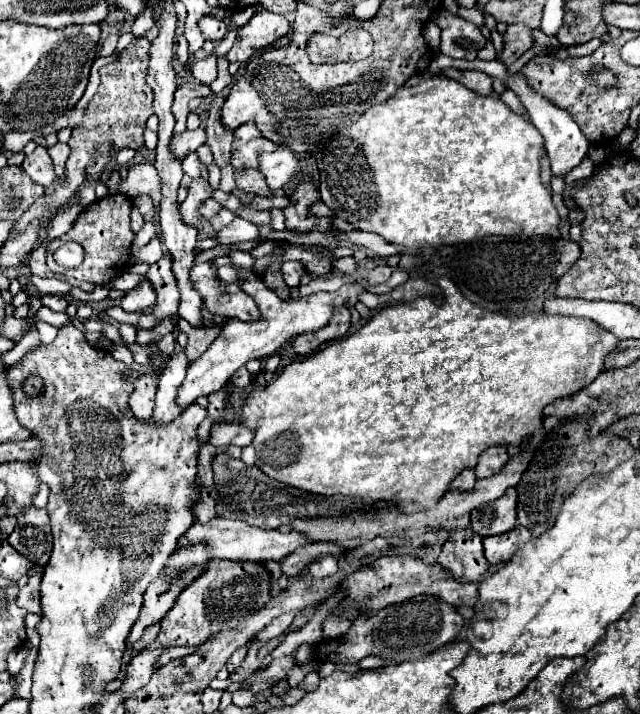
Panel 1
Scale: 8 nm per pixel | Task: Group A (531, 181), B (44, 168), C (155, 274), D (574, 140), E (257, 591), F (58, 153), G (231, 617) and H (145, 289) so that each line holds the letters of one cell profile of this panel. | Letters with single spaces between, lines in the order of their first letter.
A
B
C
D
E G
F
H

